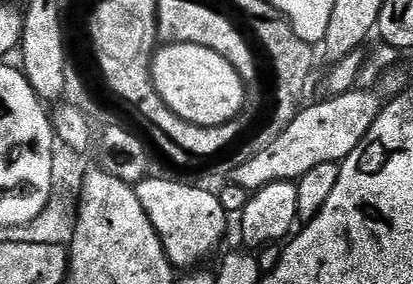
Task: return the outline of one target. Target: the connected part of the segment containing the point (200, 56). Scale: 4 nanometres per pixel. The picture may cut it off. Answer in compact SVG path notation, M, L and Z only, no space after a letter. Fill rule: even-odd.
M163 44L155 52L152 68L154 86L162 96L162 102L176 111L176 115L195 125L230 125L248 100L241 72L208 47Z

